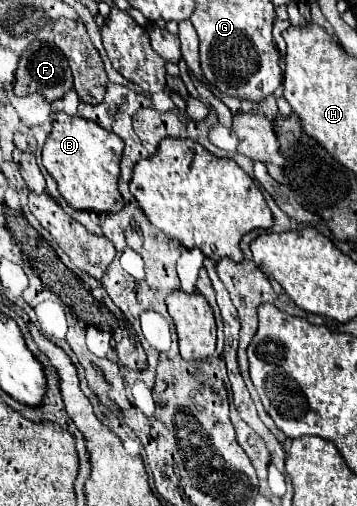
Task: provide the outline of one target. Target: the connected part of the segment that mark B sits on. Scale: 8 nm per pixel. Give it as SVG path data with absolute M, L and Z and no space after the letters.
M65 113L53 115L53 131L43 145L43 167L57 181L63 199L73 209L95 213L115 213L123 209L123 197L117 189L119 163L123 155L123 141L99 127L95 121L69 117Z

